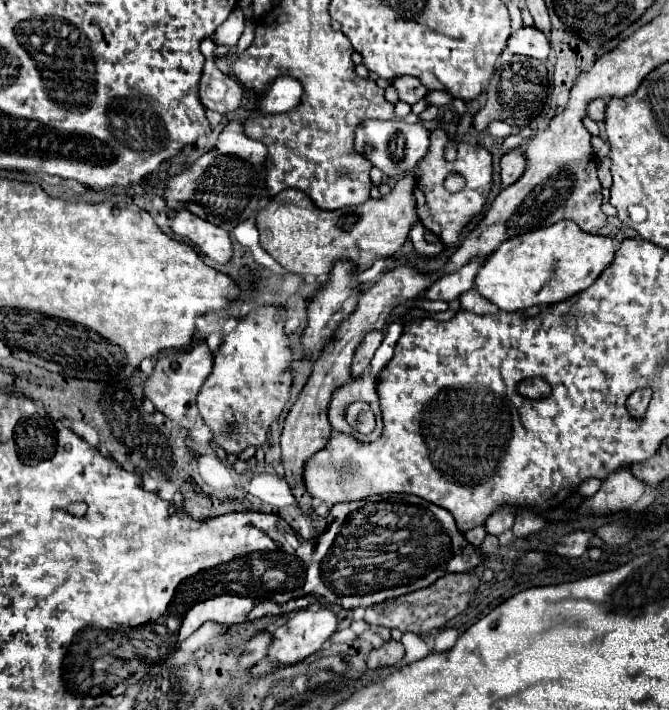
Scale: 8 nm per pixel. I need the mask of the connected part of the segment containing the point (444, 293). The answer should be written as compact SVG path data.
M472 258L466 266L462 266L460 270L456 272L450 272L450 274L444 274L438 282L434 282L426 296L430 300L444 300L444 302L450 302L454 298L458 298L460 294L468 292L472 286L474 286L474 278L482 266L486 258Z

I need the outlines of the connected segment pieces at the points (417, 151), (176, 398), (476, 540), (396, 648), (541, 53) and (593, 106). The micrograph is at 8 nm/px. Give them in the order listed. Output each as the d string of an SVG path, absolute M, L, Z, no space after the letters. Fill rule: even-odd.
M364 120L356 128L356 150L364 154L386 176L416 174L418 162L426 156L430 146L430 132L418 122L408 124L404 120Z
M198 340L196 346L182 352L162 354L152 370L152 374L144 382L146 396L154 402L154 406L170 420L180 422L184 428L200 428L204 424L202 416L196 408L196 396L200 392L200 386L212 372L212 352L204 340Z
M484 524L482 526L478 526L478 528L472 528L472 530L468 530L466 534L466 540L472 544L472 546L480 546L482 544L482 540L484 540L484 536L486 536L486 528L484 528Z
M388 640L384 642L380 648L372 650L370 656L368 656L368 662L366 666L370 670L376 670L376 668L384 668L384 666L396 666L404 656L404 648L400 642L396 640Z
M520 28L518 32L510 34L508 50L512 54L530 56L530 58L536 58L536 60L546 60L548 54L550 54L550 42L536 28Z
M598 98L594 102L590 102L588 106L588 116L594 120L594 122L604 122L604 114L606 114L606 98Z

